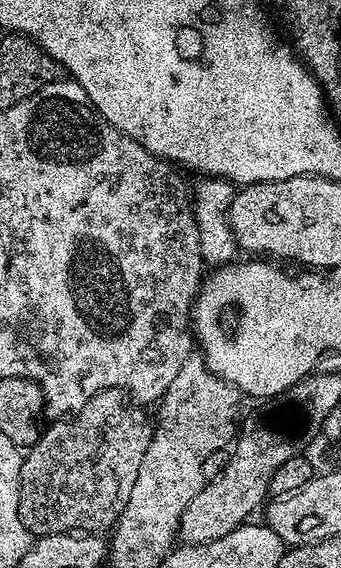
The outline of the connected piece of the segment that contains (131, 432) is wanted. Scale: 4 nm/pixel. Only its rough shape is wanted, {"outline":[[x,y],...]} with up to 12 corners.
{"outline":[[94,394],[24,453],[28,535],[99,534],[133,493],[152,423]]}

